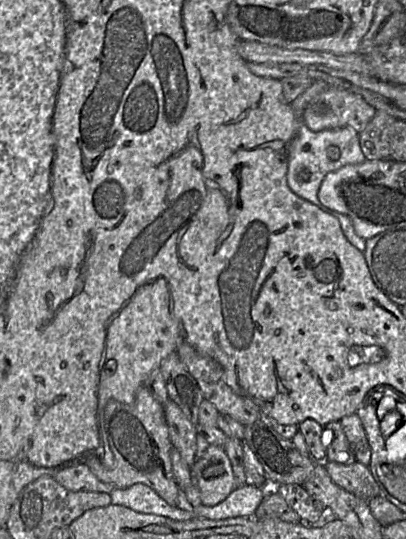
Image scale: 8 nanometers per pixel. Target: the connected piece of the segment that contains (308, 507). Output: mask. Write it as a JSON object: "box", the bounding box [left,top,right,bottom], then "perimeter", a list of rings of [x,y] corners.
{"box":[278,485,325,523],"perimeter":[[[281,485],[278,493],[288,506],[308,523],[317,521],[323,514],[325,507],[311,496],[303,485]]]}

